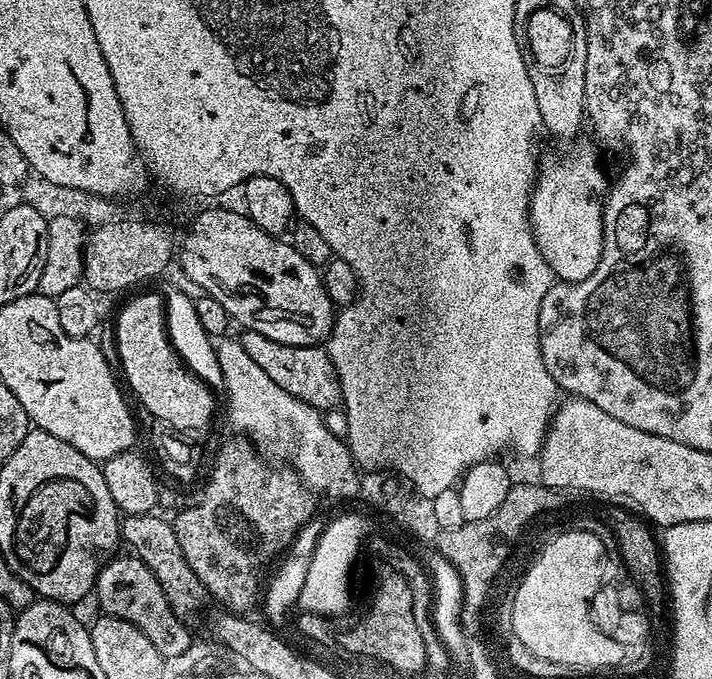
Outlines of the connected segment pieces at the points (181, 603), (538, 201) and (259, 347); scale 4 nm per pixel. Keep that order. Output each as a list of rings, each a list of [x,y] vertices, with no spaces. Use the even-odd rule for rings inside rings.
[[[147,512],[146,514],[134,514],[124,516],[122,520],[122,540],[125,545],[132,544],[131,551],[143,564],[158,578],[158,586],[162,586],[162,594],[170,602],[174,614],[181,618],[189,618],[204,603],[209,603],[210,597],[204,584],[190,570],[190,562],[182,554],[182,546],[176,537],[176,529],[160,517],[160,514]]]
[[[568,152],[565,156],[552,156],[539,165],[536,184],[532,187],[532,201],[528,207],[528,217],[532,223],[532,233],[538,242],[542,258],[550,266],[557,281],[573,284],[590,278],[600,261],[604,249],[604,198],[610,187],[610,176],[604,173],[602,165],[592,152]]]
[[[247,330],[241,331],[238,339],[242,350],[246,350],[246,354],[250,354],[250,359],[252,359],[273,382],[278,382],[278,386],[282,386],[282,390],[286,390],[286,392],[294,398],[306,402],[311,408],[317,410],[332,408],[335,404],[337,407],[337,405],[341,403],[340,379],[334,370],[334,362],[328,356],[327,347],[317,346],[315,344],[274,342],[274,338],[266,338],[266,334],[258,334],[257,332],[249,332]]]

